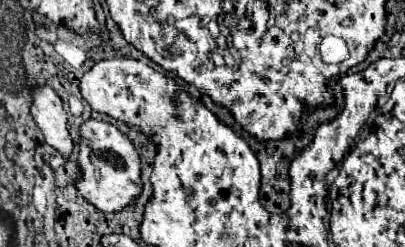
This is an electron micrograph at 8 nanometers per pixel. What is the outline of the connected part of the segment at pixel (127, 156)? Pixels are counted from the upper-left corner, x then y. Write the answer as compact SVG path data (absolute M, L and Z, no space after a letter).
M88 119L82 125L80 155L82 179L76 181L78 191L100 211L116 213L138 201L142 195L142 161L134 143L112 123Z

